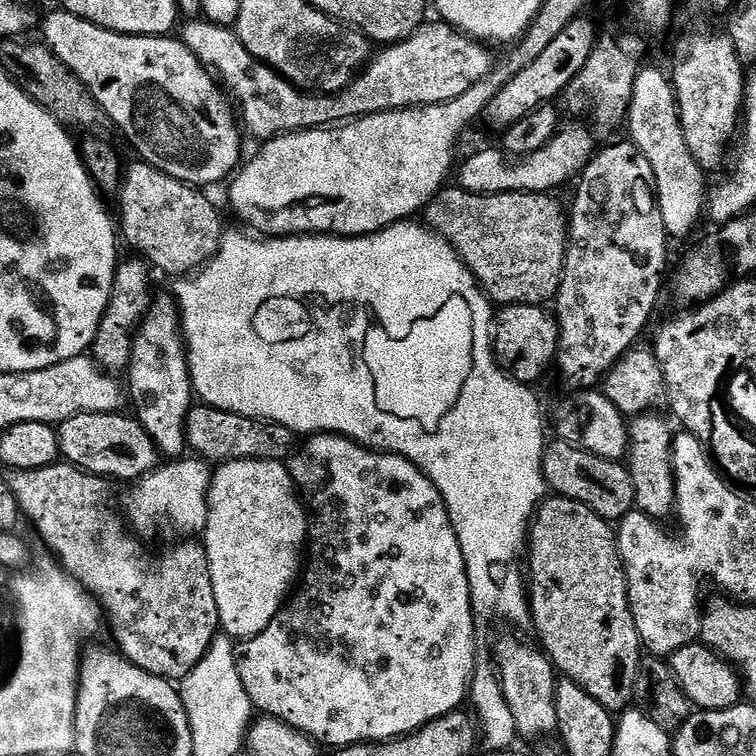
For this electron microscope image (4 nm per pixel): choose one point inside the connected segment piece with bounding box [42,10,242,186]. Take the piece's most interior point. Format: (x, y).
(167, 104)

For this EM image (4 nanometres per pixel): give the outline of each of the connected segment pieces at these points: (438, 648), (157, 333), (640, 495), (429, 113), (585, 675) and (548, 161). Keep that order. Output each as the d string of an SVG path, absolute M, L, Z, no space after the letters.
M334 432L312 434L305 440L308 441L305 444L303 441L302 447L287 461L286 467L292 474L292 482L296 485L308 514L306 563L303 565L298 587L270 622L270 626L266 626L262 634L239 645L236 665L242 678L242 686L246 686L246 694L252 699L253 709L260 711L261 708L261 713L276 717L321 745L333 744L333 749L336 750L346 748L349 744L383 742L395 740L397 736L408 736L431 720L442 718L447 712L457 711L463 705L460 703L463 700L465 703L469 695L472 677L478 668L477 617L472 607L472 588L468 585L462 546L448 517L442 494L430 477L414 462L404 456L397 456L394 452L378 452L374 448L365 448L364 445Z
M157 295L148 305L148 312L132 343L132 360L126 369L127 376L126 388L130 400L136 403L135 419L165 457L183 457L186 452L184 421L188 419L189 408L193 407L194 393L180 326L180 309L171 295Z
M647 411L629 423L626 467L634 484L639 511L664 522L668 515L673 515L676 506L676 468L672 465L674 428L656 415L655 411Z
M520 48L516 56L505 55L501 60L501 64L499 61L486 78L470 86L466 94L446 104L379 112L341 126L284 133L267 141L261 147L264 149L260 157L249 168L241 167L231 181L233 184L228 196L232 199L233 214L244 223L241 225L252 223L251 227L257 233L268 238L301 234L368 236L415 217L412 215L416 211L417 215L445 187L447 180L444 179L452 168L452 155L456 152L456 139L463 134L464 127L471 120L480 120L485 115L488 104L499 91L516 74L530 66L532 56Z
M549 495L532 517L526 545L527 560L526 591L530 622L536 626L535 639L551 660L552 667L561 677L573 680L578 687L586 690L586 694L593 696L604 708L627 709L631 705L628 703L634 700L642 645L634 614L630 610L628 579L624 573L624 563L620 560L620 548L616 545L613 525L582 502Z
M568 126L561 127L549 144L528 156L519 157L515 162L509 162L505 153L499 147L496 148L484 148L481 152L474 153L461 166L459 187L476 196L489 196L499 192L548 194L556 190L552 188L566 183L567 180L575 181L594 155L591 134L584 128L568 128Z

